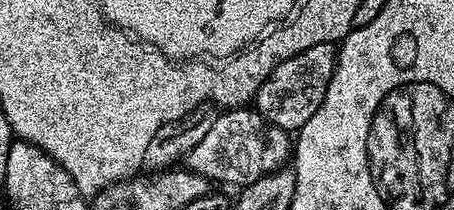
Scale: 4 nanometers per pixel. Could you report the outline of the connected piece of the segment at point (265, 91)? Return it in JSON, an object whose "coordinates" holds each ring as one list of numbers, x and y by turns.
{"coordinates":[[335,43,312,44,312,48,284,60,265,78,254,93,253,109,280,129,297,132,301,126,308,124,308,120,312,120,316,108,324,104,324,92,328,92,337,63,338,46]]}

